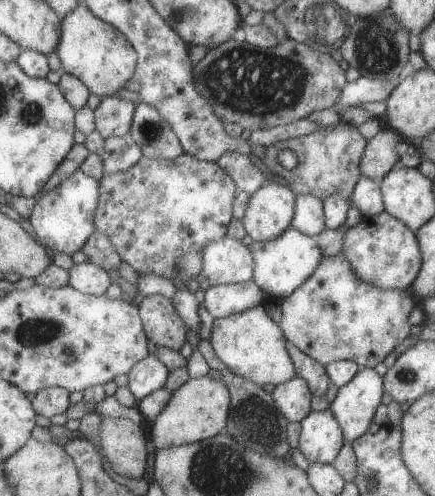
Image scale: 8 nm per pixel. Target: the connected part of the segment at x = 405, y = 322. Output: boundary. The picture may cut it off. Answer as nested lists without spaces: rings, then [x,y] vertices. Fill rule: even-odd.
[[[341,251],[335,257],[322,257],[313,275],[289,297],[280,301],[280,304],[282,307],[280,328],[287,342],[291,342],[321,365],[326,366],[337,360],[351,360],[362,369],[374,368],[381,361],[385,361],[385,357],[397,345],[410,337],[409,313],[418,302],[410,289],[384,290],[360,280]]]

